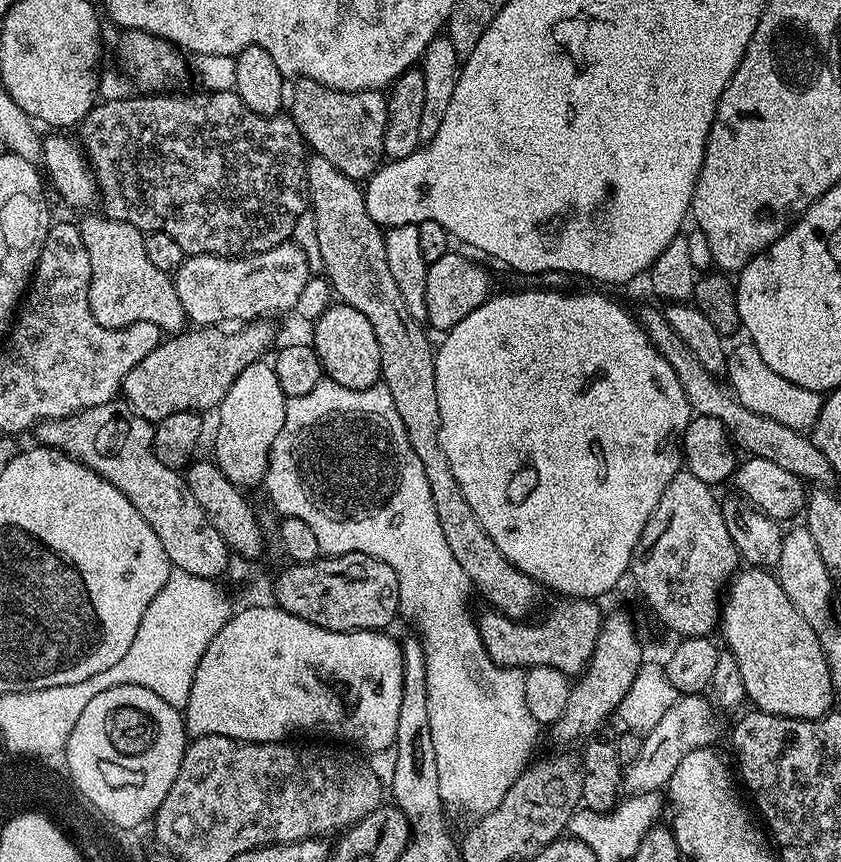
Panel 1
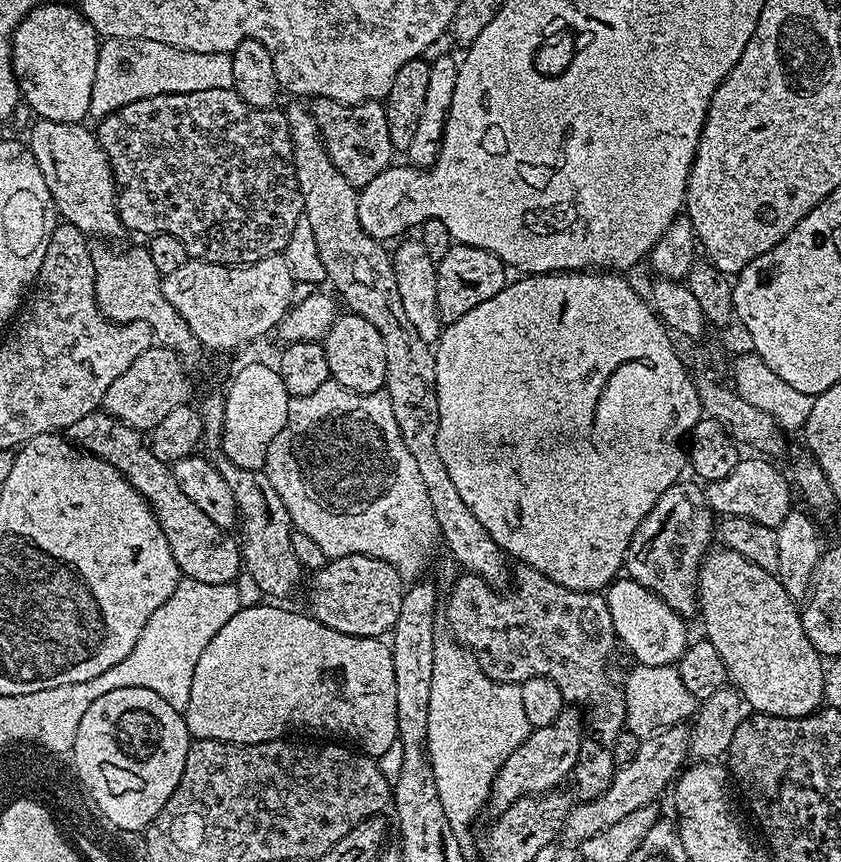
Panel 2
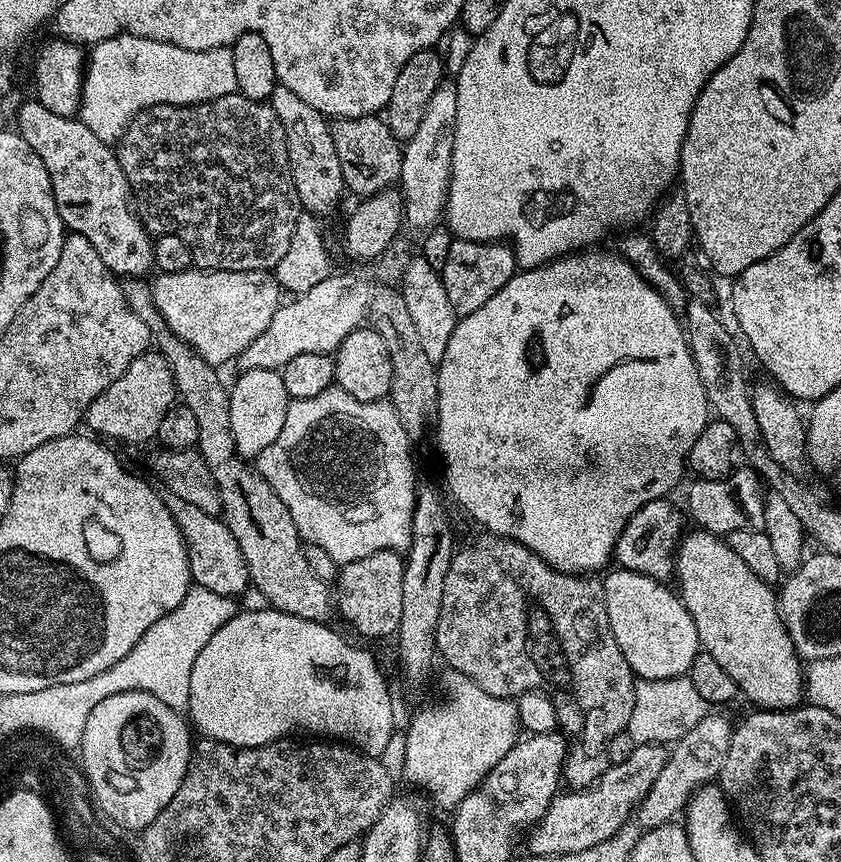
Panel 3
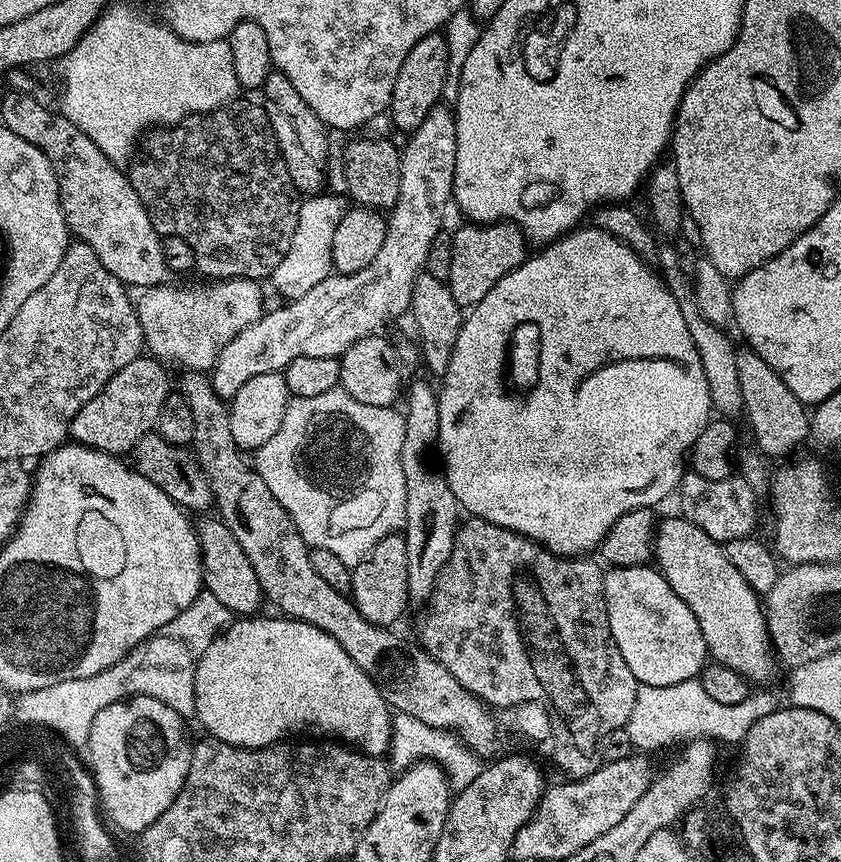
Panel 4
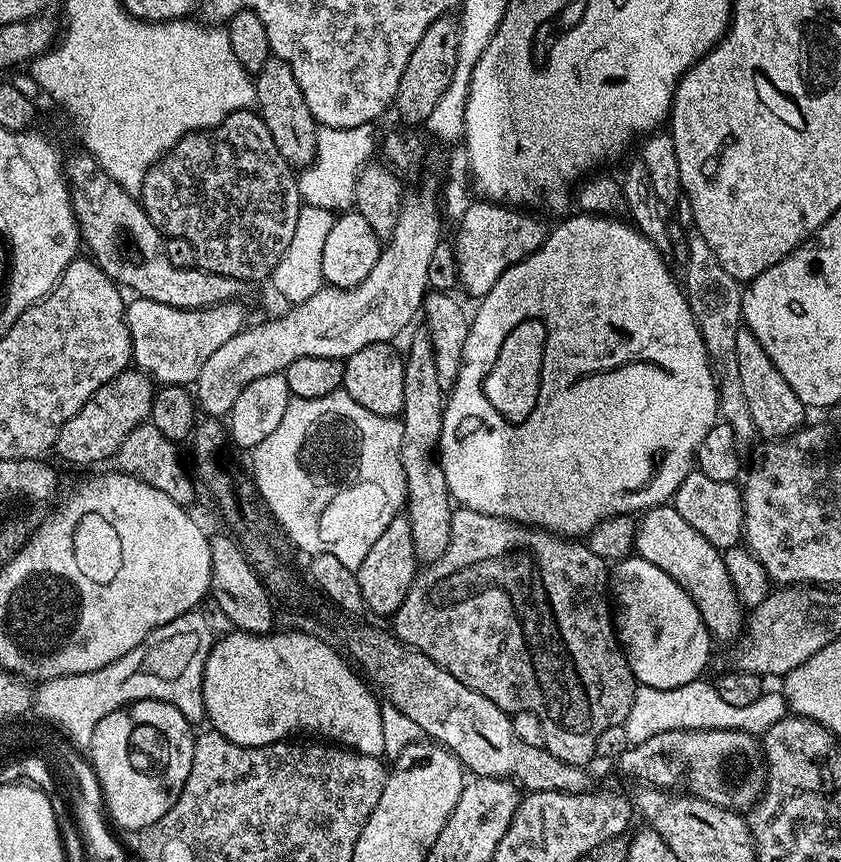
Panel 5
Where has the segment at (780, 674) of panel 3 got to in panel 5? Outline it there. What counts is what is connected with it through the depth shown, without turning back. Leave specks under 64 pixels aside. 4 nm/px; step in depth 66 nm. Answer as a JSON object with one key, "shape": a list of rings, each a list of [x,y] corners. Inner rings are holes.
{"shape":[[[671,503],[658,504],[647,509],[639,517],[634,537],[635,555],[641,556],[655,568],[666,570],[686,594],[698,606],[698,614],[702,614],[702,622],[708,628],[708,635],[713,641],[732,640],[741,635],[742,621],[746,612],[736,596],[734,584],[730,582],[730,574],[726,574],[726,562],[721,549],[715,548]]]}

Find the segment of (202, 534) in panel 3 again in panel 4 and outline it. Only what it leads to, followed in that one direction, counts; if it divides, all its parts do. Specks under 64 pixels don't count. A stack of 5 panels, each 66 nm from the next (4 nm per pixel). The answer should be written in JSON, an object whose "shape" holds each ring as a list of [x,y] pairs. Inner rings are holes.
{"shape":[[[219,519],[204,520],[196,528],[196,538],[200,543],[200,566],[202,569],[202,584],[221,609],[235,614],[240,618],[247,618],[261,611],[262,593],[258,574],[254,574],[254,566],[250,566],[250,558],[238,546],[234,534]]]}

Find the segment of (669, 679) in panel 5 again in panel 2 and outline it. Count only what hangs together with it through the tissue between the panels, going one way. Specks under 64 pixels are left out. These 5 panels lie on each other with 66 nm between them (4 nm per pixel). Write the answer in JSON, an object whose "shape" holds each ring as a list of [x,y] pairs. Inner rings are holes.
{"shape":[[[617,578],[608,585],[606,599],[610,618],[614,622],[617,641],[625,648],[636,664],[646,666],[675,665],[690,643],[685,617],[670,610],[658,594],[646,590],[637,580]]]}

